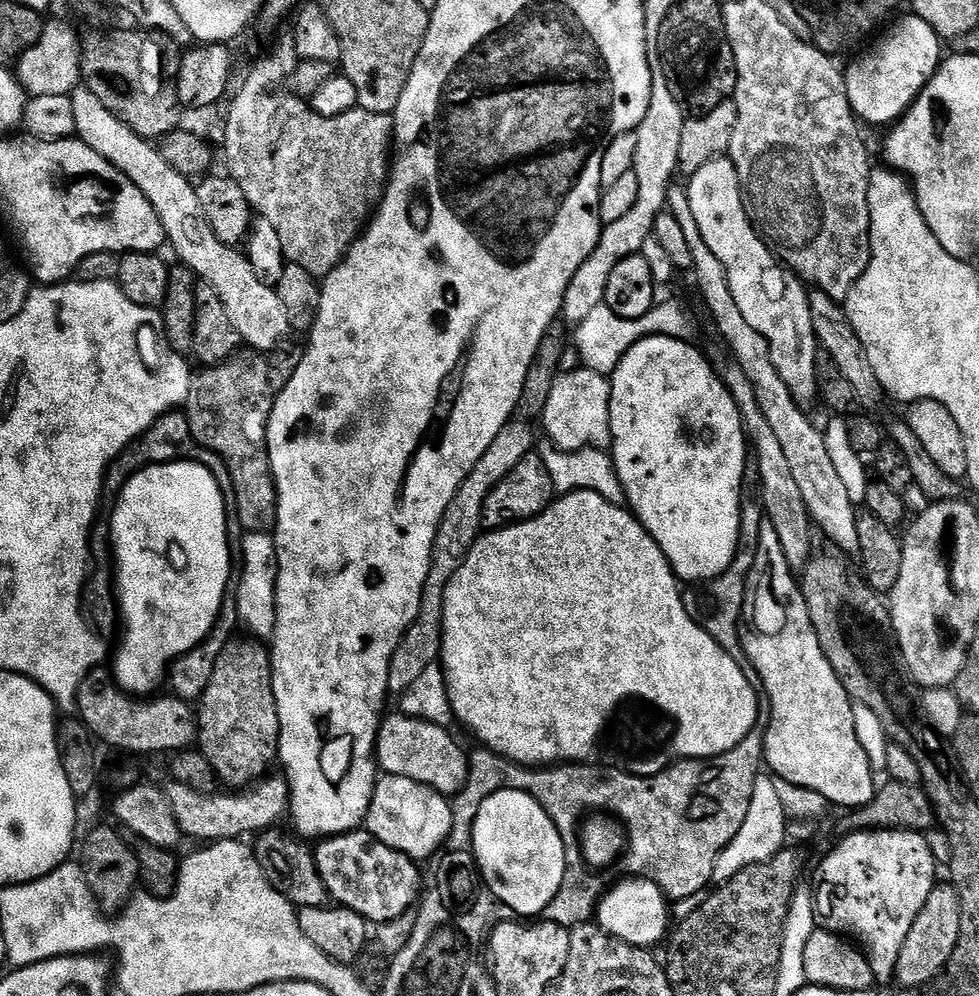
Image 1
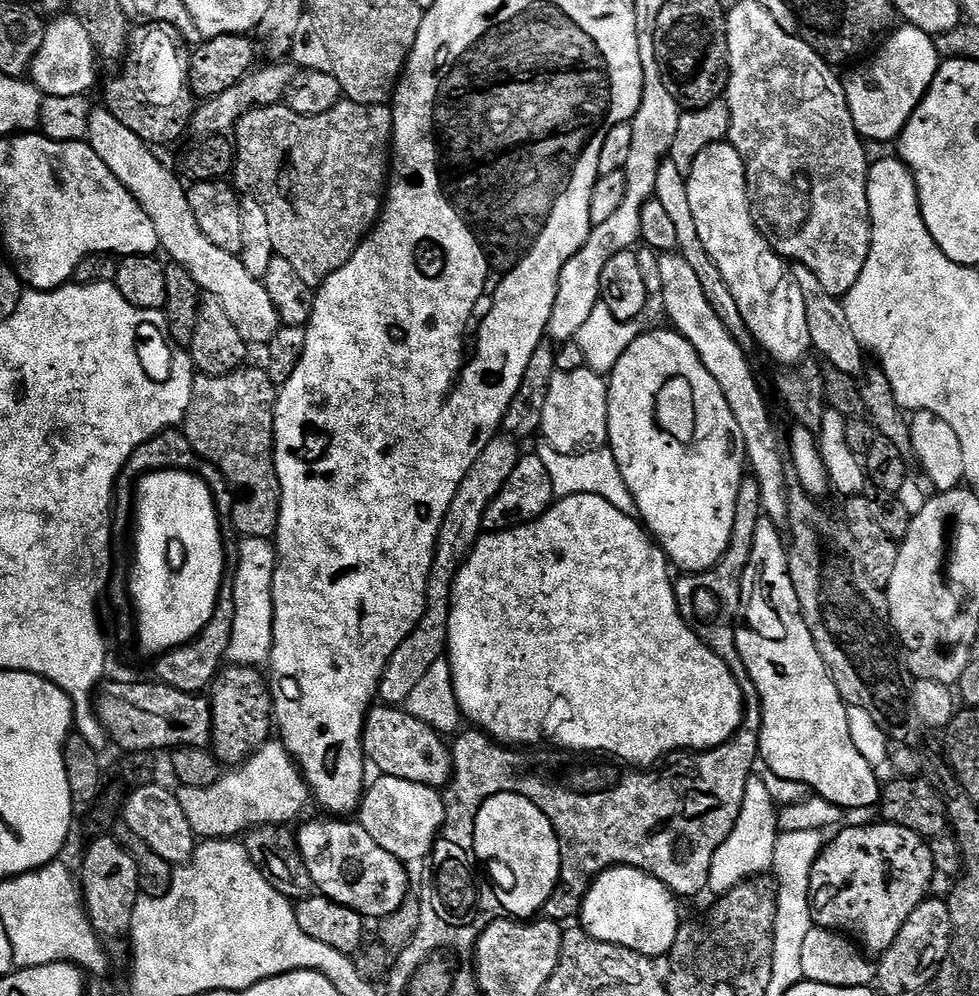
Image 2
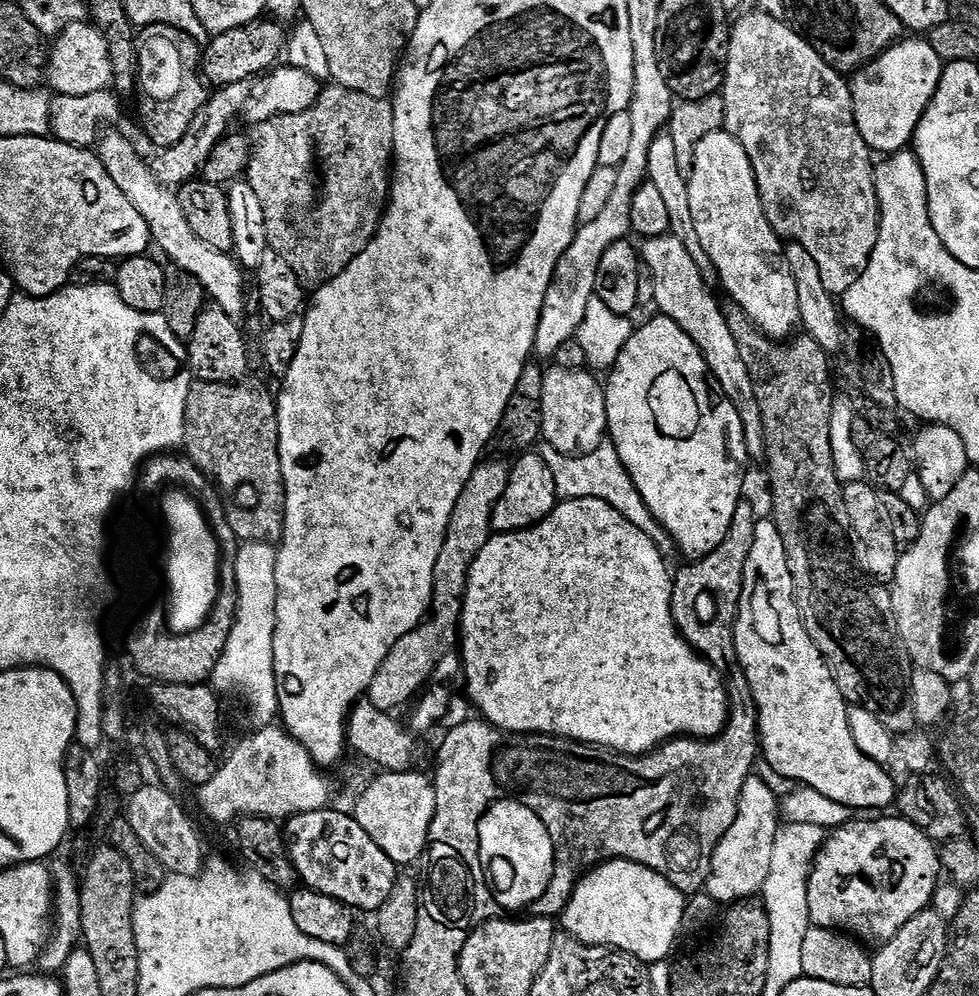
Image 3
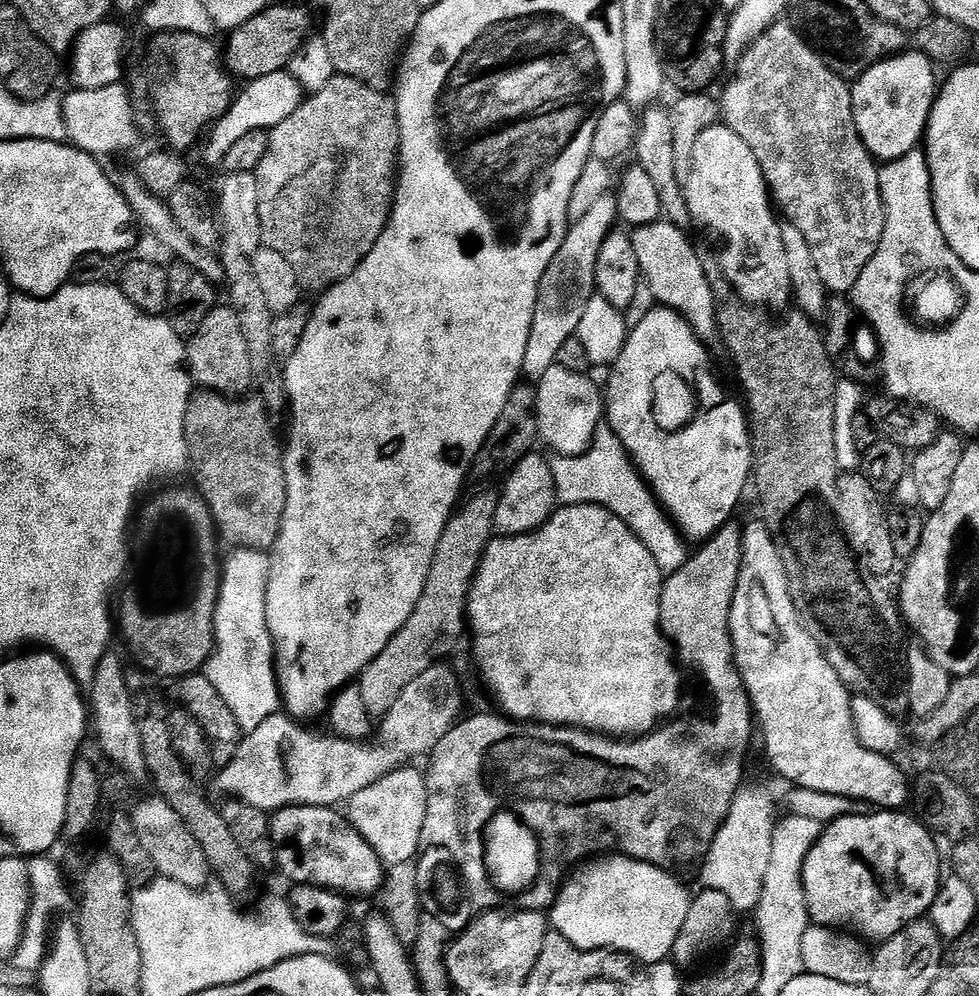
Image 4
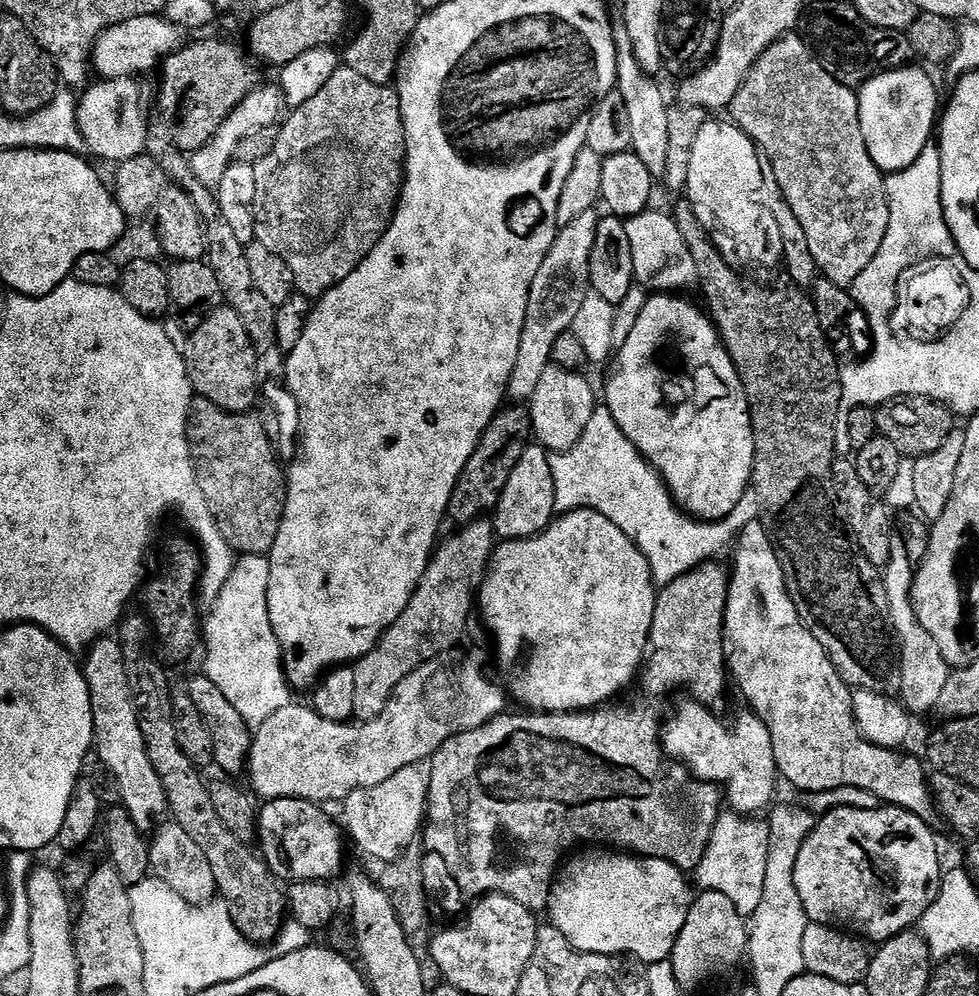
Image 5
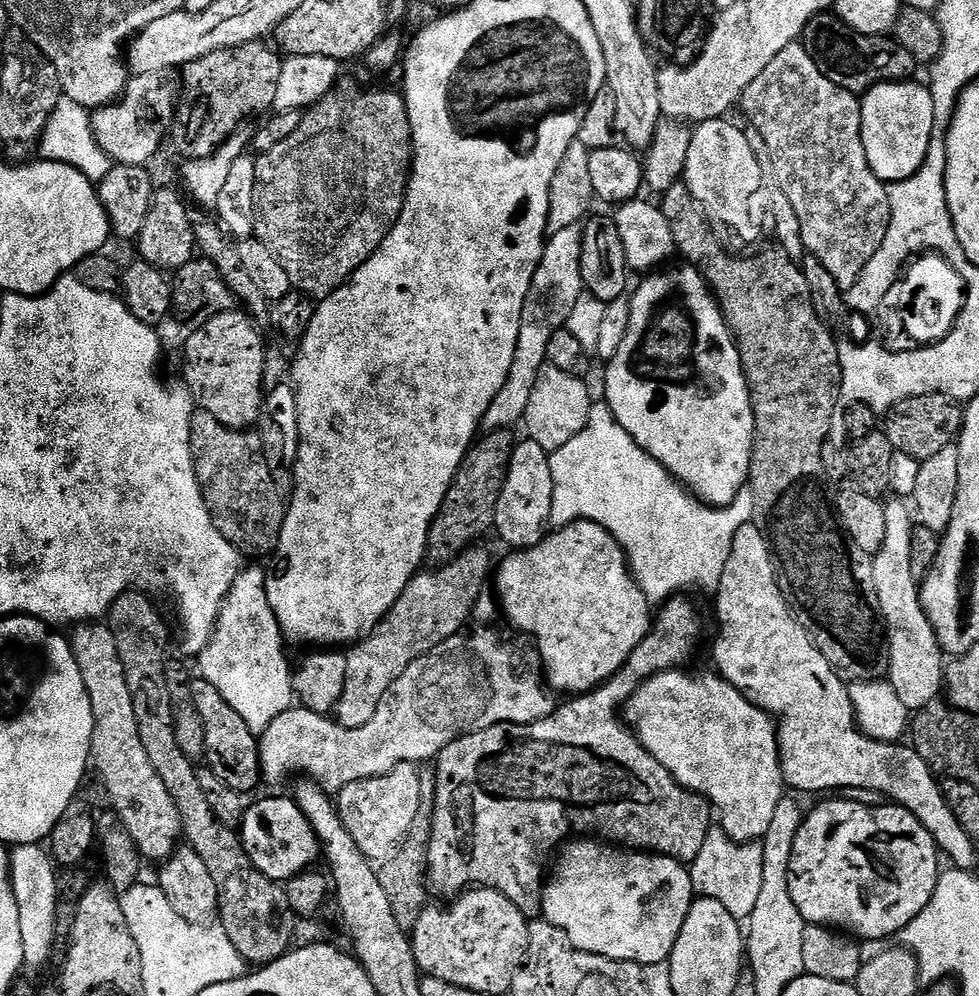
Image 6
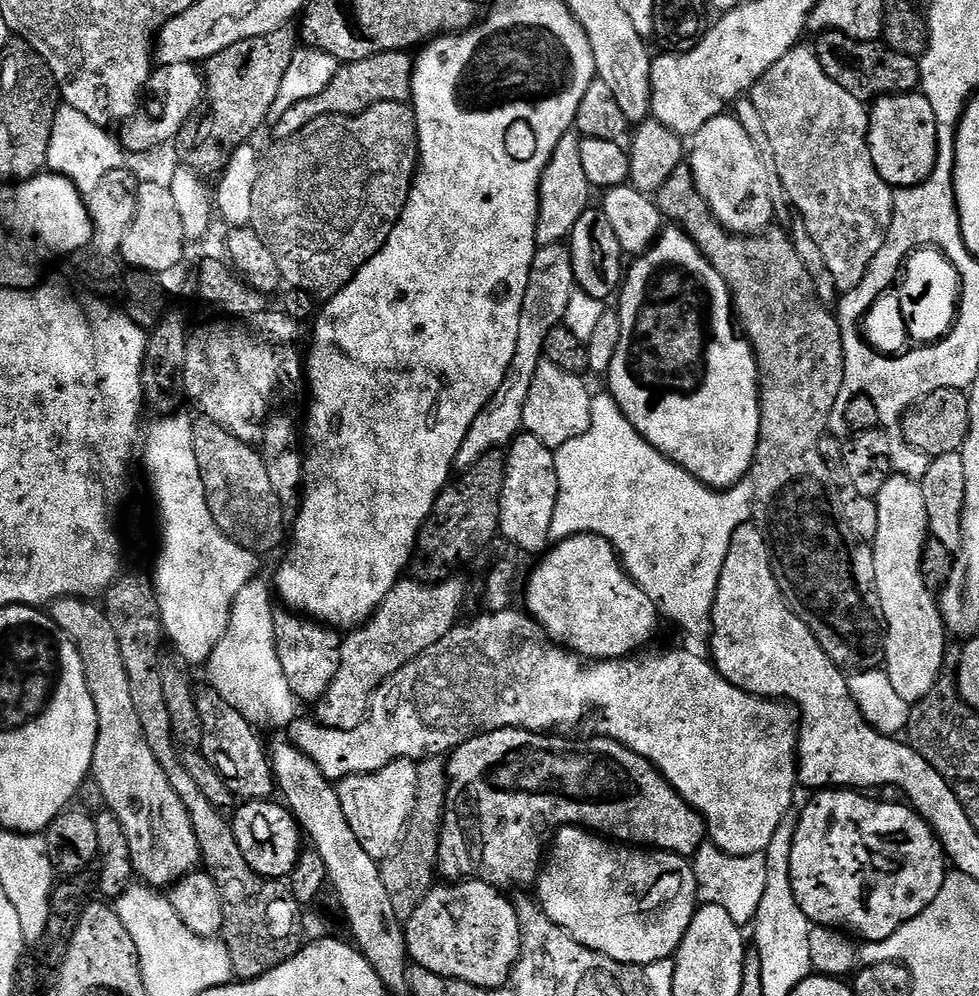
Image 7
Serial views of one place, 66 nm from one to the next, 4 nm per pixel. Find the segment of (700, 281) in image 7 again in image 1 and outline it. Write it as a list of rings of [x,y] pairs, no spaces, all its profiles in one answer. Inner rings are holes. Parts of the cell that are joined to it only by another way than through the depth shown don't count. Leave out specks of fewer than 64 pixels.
[[[647,336],[645,340],[640,340],[634,345],[629,352],[627,352],[622,359],[618,362],[618,366],[610,374],[610,383],[612,385],[612,393],[610,394],[610,430],[612,431],[612,446],[610,449],[610,455],[612,457],[612,464],[616,468],[616,473],[620,479],[620,485],[624,491],[624,499],[626,501],[627,507],[630,509],[633,516],[639,520],[641,526],[643,526],[646,531],[651,534],[654,538],[654,542],[658,542],[658,546],[662,550],[662,554],[666,554],[666,558],[670,562],[673,574],[676,575],[676,579],[681,582],[687,582],[687,580],[692,580],[688,582],[707,582],[718,578],[727,570],[730,566],[730,562],[734,562],[736,557],[736,551],[740,549],[740,491],[744,489],[744,468],[750,462],[750,441],[744,434],[744,423],[740,417],[740,411],[738,406],[734,402],[734,398],[730,394],[730,390],[724,381],[720,378],[720,373],[715,367],[711,368],[708,365],[708,360],[695,348],[692,344],[687,344],[687,339],[677,338],[675,336]]]

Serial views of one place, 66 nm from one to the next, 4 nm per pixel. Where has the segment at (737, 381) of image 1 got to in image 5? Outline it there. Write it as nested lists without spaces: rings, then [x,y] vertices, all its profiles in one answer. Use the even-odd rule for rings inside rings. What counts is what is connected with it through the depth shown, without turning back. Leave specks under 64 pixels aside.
[[[649,210],[624,220],[626,239],[630,242],[630,258],[634,260],[635,283],[652,294],[680,294],[683,288],[695,289],[698,270],[690,259],[690,250],[678,231],[676,221],[667,211]]]

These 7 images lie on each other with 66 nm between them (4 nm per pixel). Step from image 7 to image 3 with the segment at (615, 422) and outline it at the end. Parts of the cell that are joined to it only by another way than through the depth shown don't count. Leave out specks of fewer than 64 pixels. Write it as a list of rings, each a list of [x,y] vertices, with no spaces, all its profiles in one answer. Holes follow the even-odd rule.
[[[611,442],[600,444],[598,450],[585,456],[563,456],[561,452],[554,450],[554,446],[546,443],[541,443],[538,451],[546,466],[550,466],[550,474],[554,474],[557,497],[566,500],[598,498],[614,506],[618,514],[630,518],[630,522],[634,522],[634,526],[638,526],[642,534],[646,534],[656,543],[660,552],[668,554],[671,553],[670,550],[673,551],[674,545],[668,537],[668,531],[658,523],[654,514],[650,514],[646,502],[642,502],[642,494],[638,494],[626,466],[622,466],[622,458],[618,458],[618,450]]]

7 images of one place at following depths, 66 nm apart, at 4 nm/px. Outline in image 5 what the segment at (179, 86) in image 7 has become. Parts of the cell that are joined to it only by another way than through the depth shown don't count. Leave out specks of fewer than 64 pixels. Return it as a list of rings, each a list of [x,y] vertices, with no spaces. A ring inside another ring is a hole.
[[[118,78],[117,80],[100,80],[96,84],[94,88],[88,86],[83,89],[76,106],[78,130],[84,139],[85,149],[89,153],[92,151],[100,160],[112,160],[113,165],[126,162],[135,156],[145,155],[150,118],[144,113],[144,96],[136,85],[139,83],[132,78]]]

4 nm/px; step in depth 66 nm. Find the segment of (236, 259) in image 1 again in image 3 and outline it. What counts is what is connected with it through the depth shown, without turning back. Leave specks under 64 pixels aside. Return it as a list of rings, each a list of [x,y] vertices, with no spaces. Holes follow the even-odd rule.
[[[108,130],[101,135],[98,141],[98,155],[101,162],[106,166],[106,174],[114,178],[118,190],[126,194],[126,198],[146,218],[148,229],[152,235],[152,244],[160,247],[169,257],[171,263],[182,266],[182,270],[194,274],[198,282],[202,282],[207,299],[218,305],[230,318],[237,322],[243,321],[244,316],[244,276],[239,264],[229,253],[222,250],[214,250],[198,234],[190,222],[186,222],[186,210],[182,210],[182,202],[179,195],[169,185],[163,184],[154,178],[152,165],[147,159],[140,157],[140,152],[120,132]]]

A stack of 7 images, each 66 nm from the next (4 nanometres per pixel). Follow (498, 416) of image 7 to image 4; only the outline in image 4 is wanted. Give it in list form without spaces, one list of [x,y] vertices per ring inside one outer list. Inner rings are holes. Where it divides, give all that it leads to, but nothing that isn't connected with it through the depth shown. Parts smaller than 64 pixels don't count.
[[[615,195],[603,196],[586,215],[571,221],[558,254],[554,254],[554,262],[546,266],[546,274],[542,274],[538,298],[534,302],[530,342],[526,342],[523,375],[532,379],[529,381],[539,382],[542,374],[556,364],[558,350],[565,344],[566,338],[576,335],[578,322],[582,322],[582,314],[586,311],[586,302],[590,302],[596,292],[598,250],[602,250],[602,242],[606,242],[606,238],[617,227],[618,217]]]

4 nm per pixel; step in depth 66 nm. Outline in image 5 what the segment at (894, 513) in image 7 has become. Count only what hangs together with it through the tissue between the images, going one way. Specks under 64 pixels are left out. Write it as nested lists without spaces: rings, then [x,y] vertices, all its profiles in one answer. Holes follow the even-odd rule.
[[[896,542],[889,547],[888,562],[883,565],[884,600],[886,616],[898,645],[898,663],[900,666],[900,690],[898,699],[909,713],[929,712],[935,709],[938,697],[946,686],[949,666],[938,646],[934,646],[934,638],[926,634],[926,630],[918,622],[918,614],[912,605],[912,577],[914,566],[910,558],[906,558],[904,547]],[[888,603],[888,608],[887,604]]]

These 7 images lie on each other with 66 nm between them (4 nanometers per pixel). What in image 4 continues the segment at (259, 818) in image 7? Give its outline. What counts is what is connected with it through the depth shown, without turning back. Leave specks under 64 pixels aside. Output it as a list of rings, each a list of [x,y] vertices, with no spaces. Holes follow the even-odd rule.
[[[290,806],[271,817],[272,846],[276,849],[276,868],[293,885],[316,884],[345,897],[372,896],[384,886],[386,865],[374,854],[370,842],[354,830],[343,811],[335,807]]]

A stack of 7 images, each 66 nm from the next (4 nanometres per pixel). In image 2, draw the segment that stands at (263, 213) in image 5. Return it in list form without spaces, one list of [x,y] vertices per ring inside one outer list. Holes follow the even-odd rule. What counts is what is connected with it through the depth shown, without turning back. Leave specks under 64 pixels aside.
[[[341,99],[326,114],[317,116],[303,116],[283,103],[272,104],[268,108],[252,108],[238,121],[234,129],[234,143],[236,146],[236,162],[234,165],[234,184],[237,189],[243,190],[247,195],[253,196],[262,202],[262,210],[266,210],[266,218],[270,222],[270,238],[274,241],[274,250],[277,256],[286,258],[290,266],[298,273],[298,278],[310,286],[323,284],[334,270],[342,270],[346,262],[358,250],[369,232],[380,219],[382,205],[386,199],[386,181],[390,176],[390,149],[392,147],[392,108],[388,104],[359,104],[353,100]]]

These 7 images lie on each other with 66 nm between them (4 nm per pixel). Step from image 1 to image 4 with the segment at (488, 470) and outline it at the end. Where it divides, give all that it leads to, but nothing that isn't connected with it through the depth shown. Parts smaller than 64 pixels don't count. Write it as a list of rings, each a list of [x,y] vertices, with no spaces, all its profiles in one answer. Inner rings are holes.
[[[499,491],[476,492],[472,497],[465,499],[453,512],[448,520],[446,530],[442,530],[442,538],[438,542],[438,550],[434,554],[434,562],[430,566],[430,574],[426,578],[426,586],[422,590],[422,598],[418,598],[418,606],[414,606],[414,614],[410,614],[410,622],[390,638],[390,646],[366,666],[366,670],[358,678],[362,690],[362,702],[373,718],[382,718],[398,702],[398,694],[418,678],[418,674],[426,674],[434,665],[441,663],[445,658],[451,657],[458,648],[460,639],[466,636],[466,617],[468,614],[468,595],[472,593],[472,580],[476,577],[478,566],[484,557],[484,551],[494,538],[494,510],[498,510],[500,501]]]

